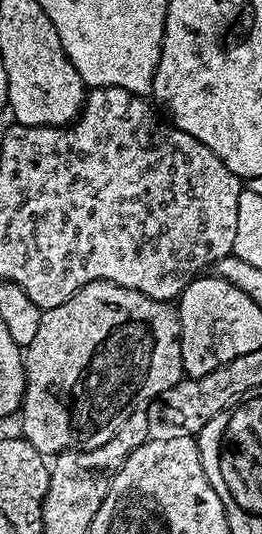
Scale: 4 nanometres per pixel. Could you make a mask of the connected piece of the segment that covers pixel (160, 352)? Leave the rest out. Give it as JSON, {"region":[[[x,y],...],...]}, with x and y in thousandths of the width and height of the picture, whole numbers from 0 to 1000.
{"region":[[[370,524],[336,536],[321,536],[260,566],[244,566],[210,577],[183,577],[160,584],[160,601],[137,622],[137,633],[122,635],[111,650],[92,659],[99,684],[99,734],[84,742],[76,781],[84,779],[80,815],[137,843],[179,858],[202,858],[229,846],[332,846],[366,843],[366,835],[397,835],[511,781],[515,772],[576,753],[599,751],[656,723],[672,723],[702,710],[695,693],[695,627],[687,625],[687,603],[676,582],[637,564],[565,558],[519,543],[489,543],[473,536],[416,532],[405,524]]]}

